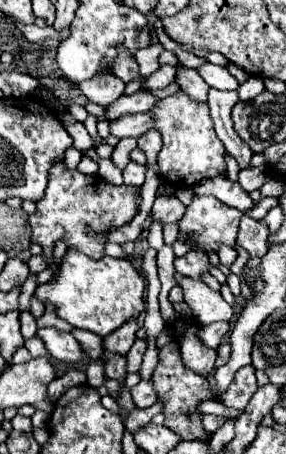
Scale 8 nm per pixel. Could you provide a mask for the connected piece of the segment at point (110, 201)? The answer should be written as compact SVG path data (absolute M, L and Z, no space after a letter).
M64 163L54 165L54 169L50 169L44 197L42 201L36 203L36 213L28 217L32 227L32 241L42 245L46 263L52 263L52 247L58 239L64 239L66 245L76 247L78 251L82 251L92 259L102 259L104 241L88 237L86 227L92 227L94 231L108 231L130 223L138 211L140 189L142 187L112 185L104 181L100 175L88 177L82 175L80 171L68 171Z

